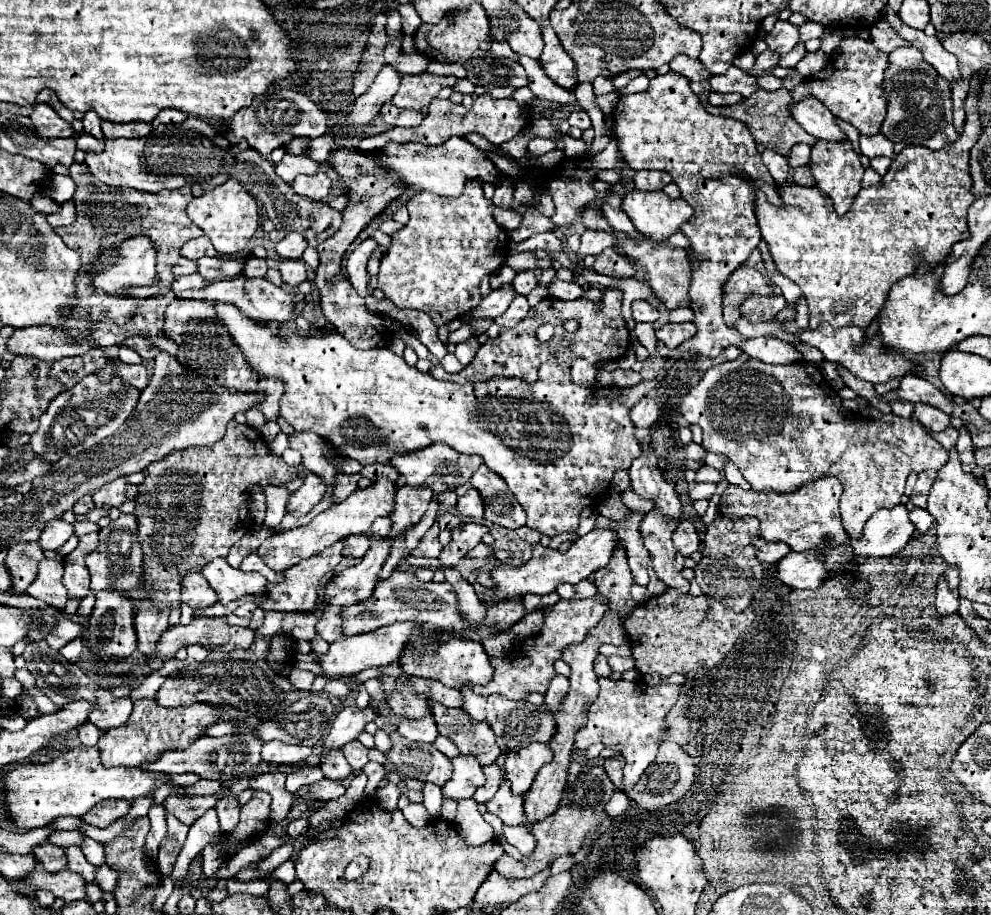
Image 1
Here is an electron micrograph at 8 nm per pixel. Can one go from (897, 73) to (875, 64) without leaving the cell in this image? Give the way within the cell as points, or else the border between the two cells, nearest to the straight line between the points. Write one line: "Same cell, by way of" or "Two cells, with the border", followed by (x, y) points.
Two cells, with the border (880, 132), (883, 121), (885, 120), (888, 111), (887, 96), (885, 95), (883, 89), (884, 74), (887, 72), (887, 69), (889, 68), (888, 54)

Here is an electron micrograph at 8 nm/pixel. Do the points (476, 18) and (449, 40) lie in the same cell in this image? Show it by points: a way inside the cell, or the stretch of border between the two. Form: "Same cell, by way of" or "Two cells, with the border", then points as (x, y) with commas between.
Same cell, by way of (460, 27)

